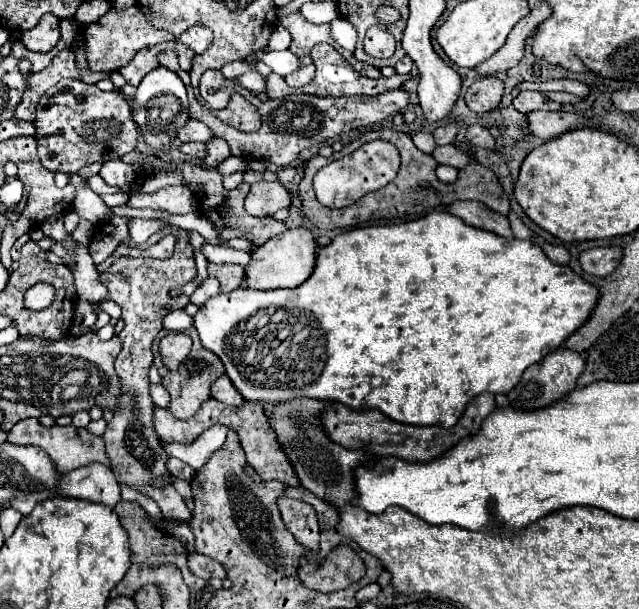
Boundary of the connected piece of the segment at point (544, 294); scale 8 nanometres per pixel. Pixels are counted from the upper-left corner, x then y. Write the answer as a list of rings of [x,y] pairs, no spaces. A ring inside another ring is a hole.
[[[432,211],[416,221],[400,225],[378,225],[344,231],[336,235],[330,245],[318,249],[316,267],[302,285],[276,291],[254,291],[240,287],[230,293],[214,295],[194,315],[194,327],[200,335],[200,343],[222,359],[226,375],[240,391],[244,401],[278,405],[290,399],[308,397],[320,401],[340,401],[350,409],[380,409],[386,417],[408,425],[452,427],[472,397],[484,391],[494,395],[508,393],[520,381],[526,367],[538,363],[542,357],[546,357],[548,351],[558,349],[568,339],[568,333],[572,333],[572,329],[576,329],[576,325],[580,325],[580,321],[592,313],[592,305],[596,305],[596,287],[586,283],[570,267],[552,263],[540,245],[520,239],[508,241],[496,233],[470,227],[448,211]]]

